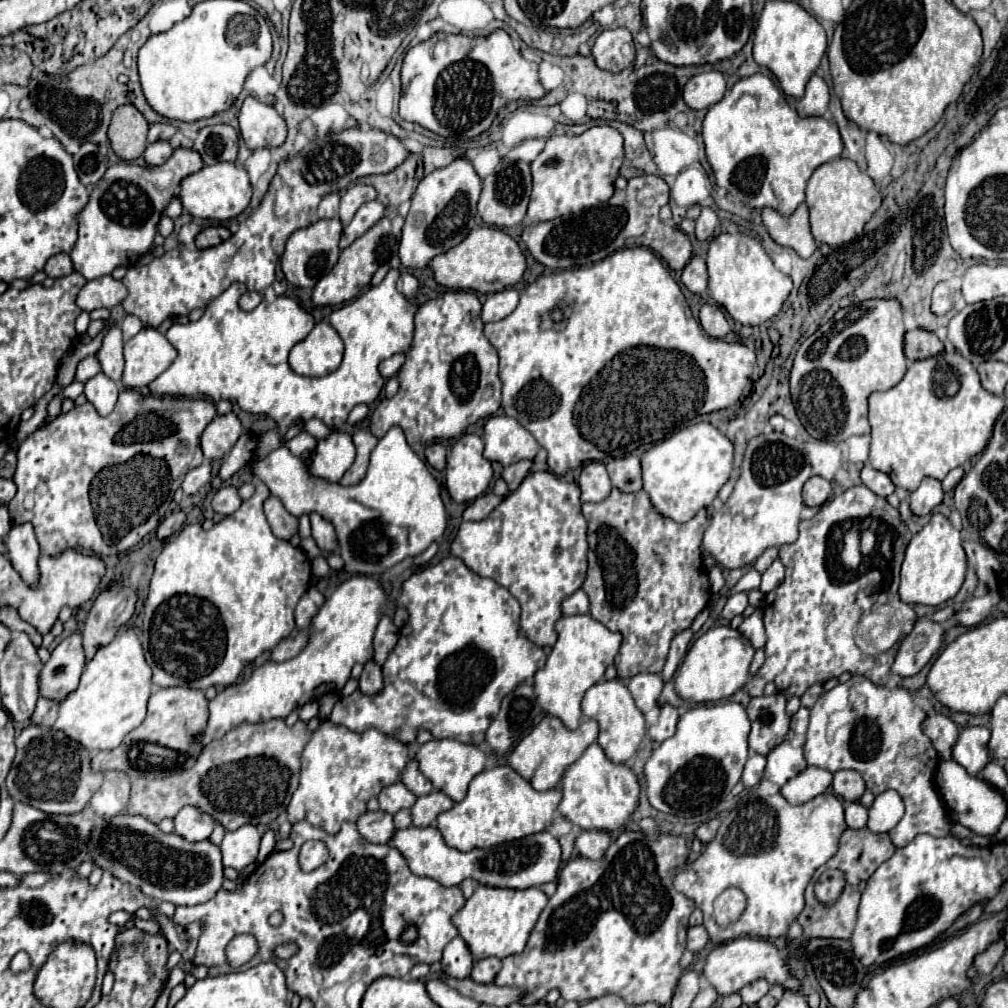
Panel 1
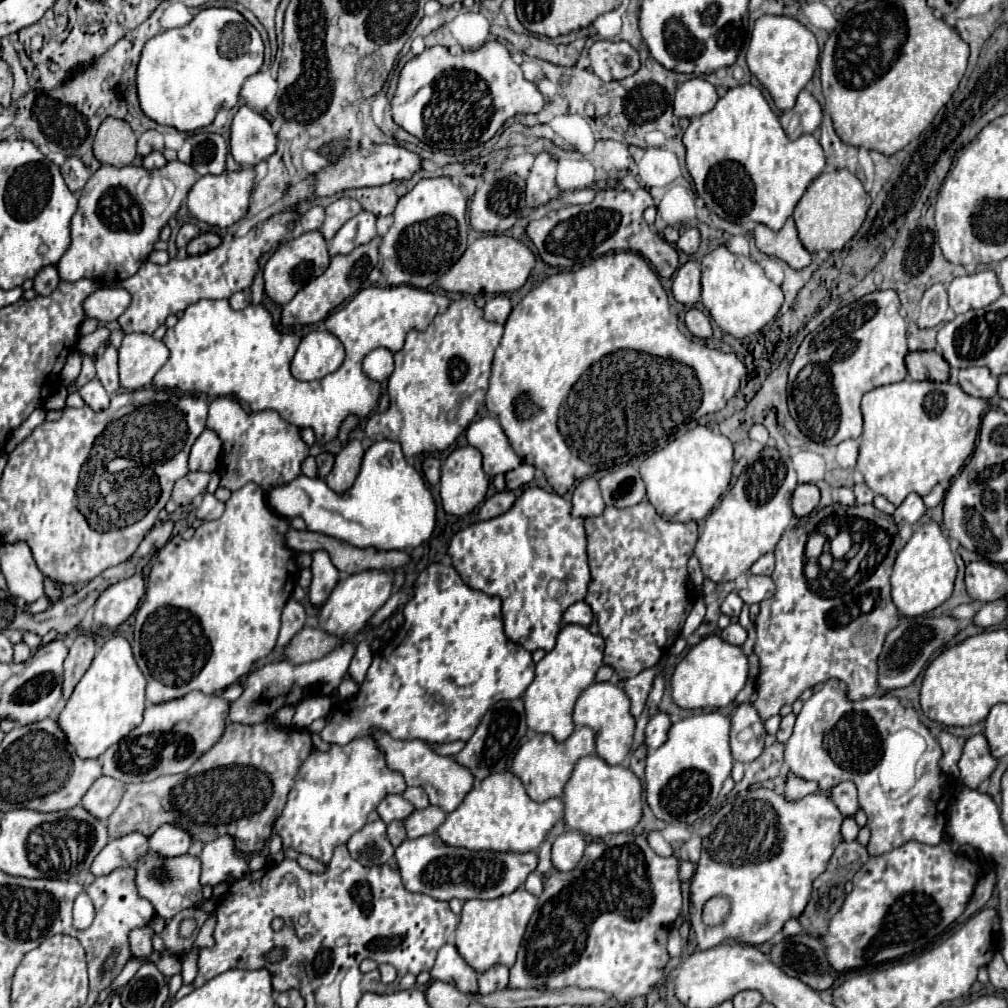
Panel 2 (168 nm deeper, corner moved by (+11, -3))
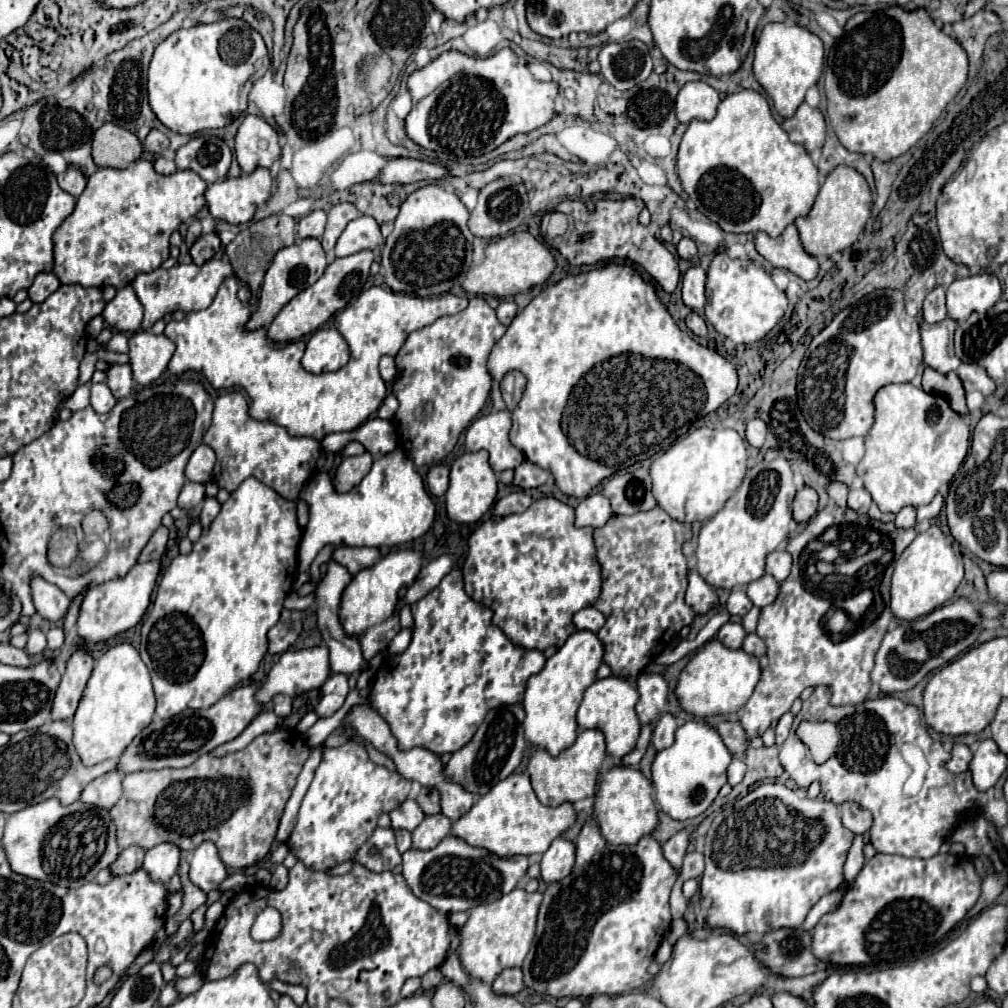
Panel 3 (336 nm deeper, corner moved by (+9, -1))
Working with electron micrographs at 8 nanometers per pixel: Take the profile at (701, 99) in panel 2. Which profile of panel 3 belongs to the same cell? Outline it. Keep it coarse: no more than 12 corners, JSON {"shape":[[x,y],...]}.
{"shape":[[686,82],[676,118],[712,120],[720,94],[706,82]]}

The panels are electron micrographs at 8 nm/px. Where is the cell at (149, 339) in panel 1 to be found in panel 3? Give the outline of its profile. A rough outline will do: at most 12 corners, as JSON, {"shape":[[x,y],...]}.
{"shape":[[134,332],[132,376],[148,386],[166,370],[176,348],[164,334]]}

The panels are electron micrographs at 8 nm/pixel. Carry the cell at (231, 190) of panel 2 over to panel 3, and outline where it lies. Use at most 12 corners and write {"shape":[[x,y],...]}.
{"shape":[[268,168],[208,184],[210,214],[250,222],[272,192]]}

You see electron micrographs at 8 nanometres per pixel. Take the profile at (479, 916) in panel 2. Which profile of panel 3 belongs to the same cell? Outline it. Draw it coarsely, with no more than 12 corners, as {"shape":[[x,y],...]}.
{"shape":[[516,888],[472,908],[458,956],[492,984],[522,966],[540,892]]}

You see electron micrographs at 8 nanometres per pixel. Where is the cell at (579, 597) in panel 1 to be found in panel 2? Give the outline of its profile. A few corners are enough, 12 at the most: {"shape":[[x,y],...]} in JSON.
{"shape":[[576,602],[564,612],[564,624],[592,624],[592,608]]}

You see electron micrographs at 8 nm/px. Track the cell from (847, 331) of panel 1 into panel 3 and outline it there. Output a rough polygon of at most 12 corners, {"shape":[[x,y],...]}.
{"shape":[[900,290],[812,338],[798,406],[832,440],[864,436],[872,394],[922,364]]}

